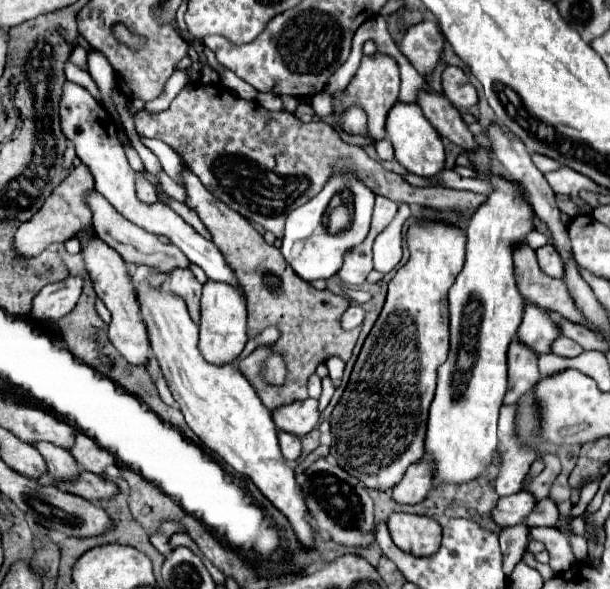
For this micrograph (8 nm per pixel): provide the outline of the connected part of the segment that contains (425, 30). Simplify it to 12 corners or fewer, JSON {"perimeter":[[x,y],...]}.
{"perimeter":[[433,20],[407,30],[399,50],[421,76],[439,64],[445,36]]}

